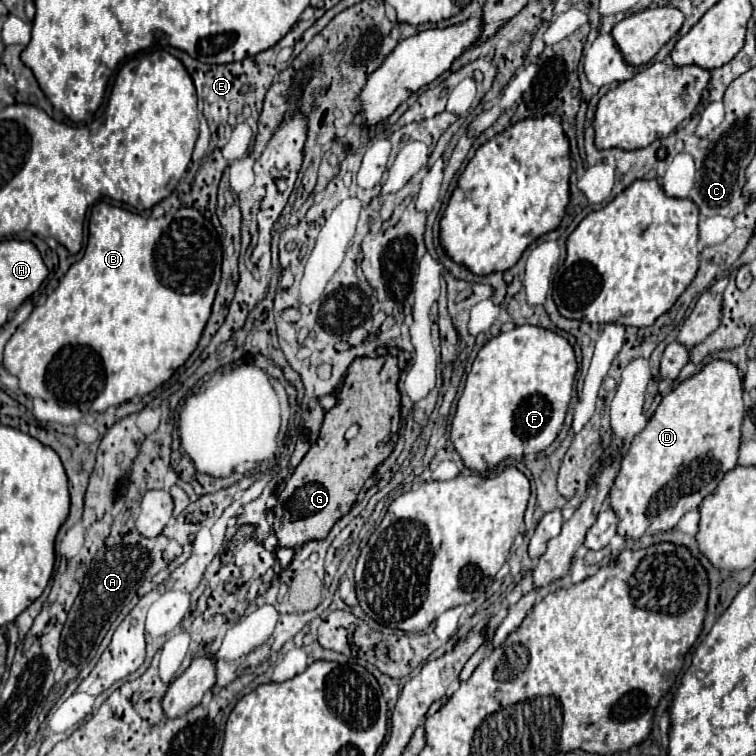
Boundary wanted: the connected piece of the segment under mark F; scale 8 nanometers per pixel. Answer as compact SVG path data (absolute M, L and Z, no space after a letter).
M526 324L492 338L480 350L472 364L464 392L458 400L456 416L452 420L450 440L460 454L464 466L476 472L488 472L496 470L508 458L520 460L526 454L538 454L546 450L562 430L564 416L572 398L576 370L578 364L572 346L562 336L550 330Z

